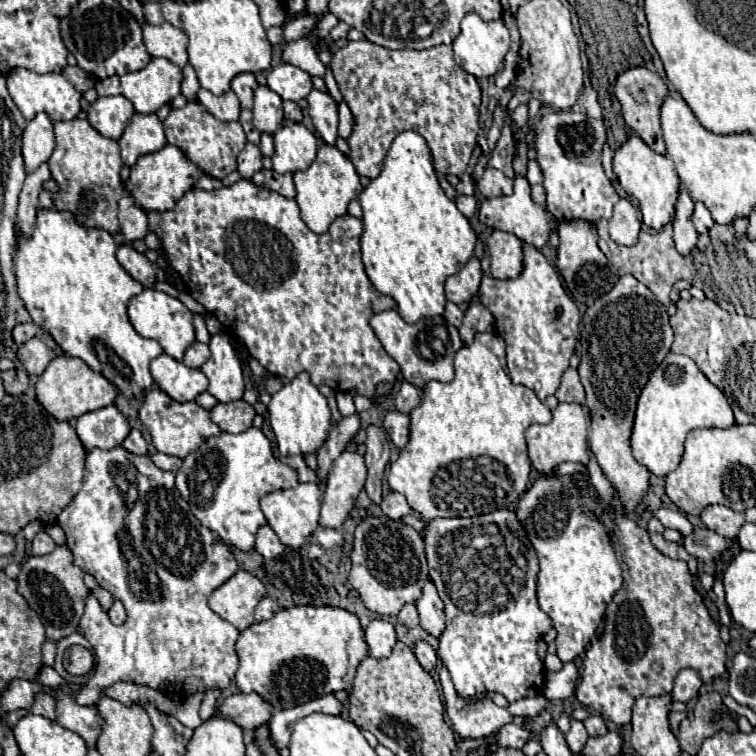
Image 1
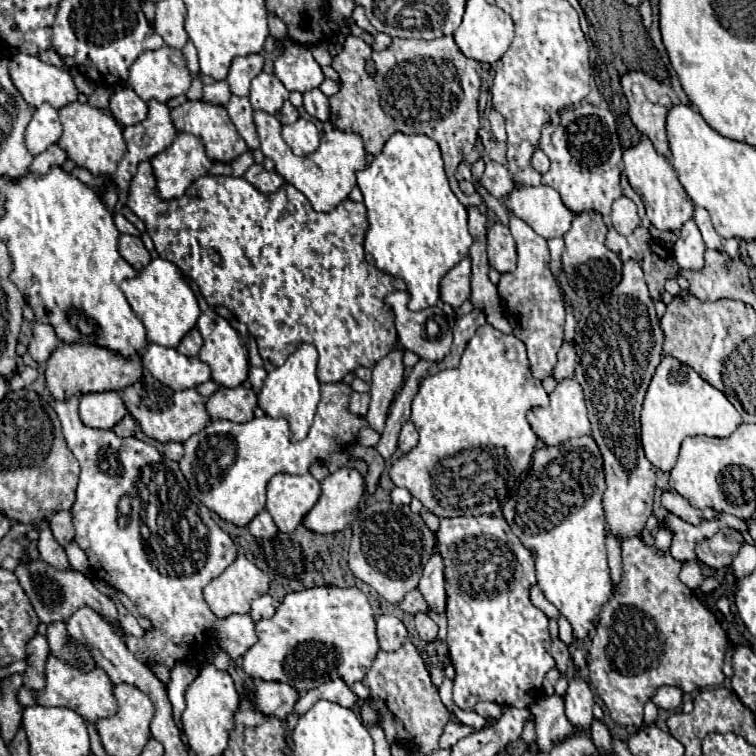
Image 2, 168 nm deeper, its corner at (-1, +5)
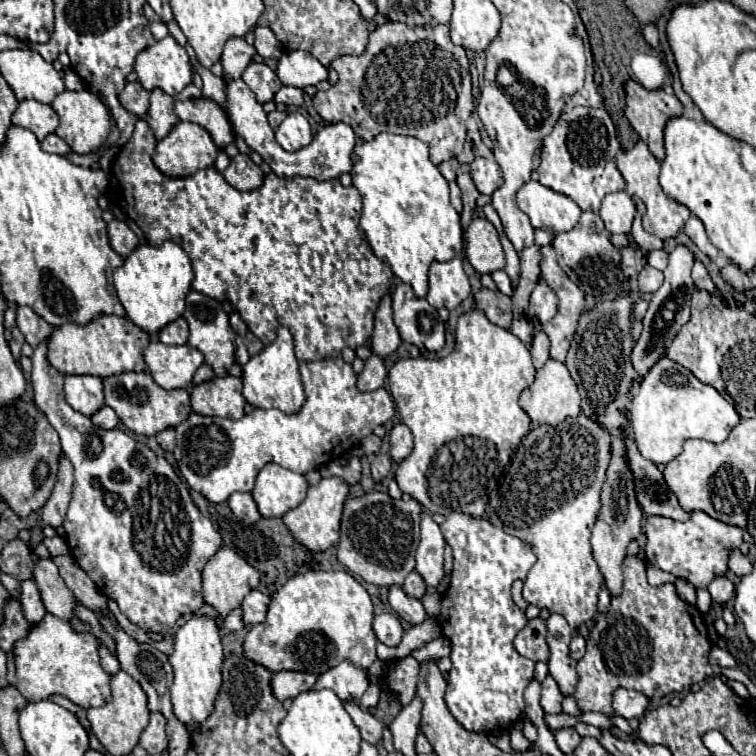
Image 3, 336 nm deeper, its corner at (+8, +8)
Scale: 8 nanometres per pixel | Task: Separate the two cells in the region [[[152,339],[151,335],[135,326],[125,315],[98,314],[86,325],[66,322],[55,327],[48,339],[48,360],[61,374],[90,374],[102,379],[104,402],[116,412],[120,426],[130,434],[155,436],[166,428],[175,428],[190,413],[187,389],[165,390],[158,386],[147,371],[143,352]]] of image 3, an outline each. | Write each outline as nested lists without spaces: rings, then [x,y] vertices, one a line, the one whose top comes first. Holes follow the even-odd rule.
[[[98,314],[86,325],[66,322],[55,327],[48,339],[48,360],[61,374],[90,374],[100,379],[123,372],[145,372],[147,364],[143,352],[152,339],[151,335],[135,326],[125,315]]]
[[[149,371],[123,372],[115,376],[107,376],[102,379],[104,402],[116,412],[120,419],[120,426],[130,434],[143,434],[155,436],[166,428],[175,428],[184,422],[190,413],[189,391],[187,389],[165,390],[158,386]]]

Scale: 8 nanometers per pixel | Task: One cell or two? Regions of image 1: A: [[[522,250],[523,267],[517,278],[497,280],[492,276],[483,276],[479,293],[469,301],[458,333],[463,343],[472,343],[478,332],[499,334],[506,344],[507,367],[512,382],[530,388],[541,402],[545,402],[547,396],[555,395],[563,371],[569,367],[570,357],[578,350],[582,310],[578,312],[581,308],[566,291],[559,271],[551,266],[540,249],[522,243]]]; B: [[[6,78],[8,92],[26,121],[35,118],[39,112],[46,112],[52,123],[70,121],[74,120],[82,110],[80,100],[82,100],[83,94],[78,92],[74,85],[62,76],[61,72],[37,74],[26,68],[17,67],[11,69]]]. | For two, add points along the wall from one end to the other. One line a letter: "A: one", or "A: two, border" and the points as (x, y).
A: two, border (479, 293), (478, 300), (493, 315), (495, 332)
B: one

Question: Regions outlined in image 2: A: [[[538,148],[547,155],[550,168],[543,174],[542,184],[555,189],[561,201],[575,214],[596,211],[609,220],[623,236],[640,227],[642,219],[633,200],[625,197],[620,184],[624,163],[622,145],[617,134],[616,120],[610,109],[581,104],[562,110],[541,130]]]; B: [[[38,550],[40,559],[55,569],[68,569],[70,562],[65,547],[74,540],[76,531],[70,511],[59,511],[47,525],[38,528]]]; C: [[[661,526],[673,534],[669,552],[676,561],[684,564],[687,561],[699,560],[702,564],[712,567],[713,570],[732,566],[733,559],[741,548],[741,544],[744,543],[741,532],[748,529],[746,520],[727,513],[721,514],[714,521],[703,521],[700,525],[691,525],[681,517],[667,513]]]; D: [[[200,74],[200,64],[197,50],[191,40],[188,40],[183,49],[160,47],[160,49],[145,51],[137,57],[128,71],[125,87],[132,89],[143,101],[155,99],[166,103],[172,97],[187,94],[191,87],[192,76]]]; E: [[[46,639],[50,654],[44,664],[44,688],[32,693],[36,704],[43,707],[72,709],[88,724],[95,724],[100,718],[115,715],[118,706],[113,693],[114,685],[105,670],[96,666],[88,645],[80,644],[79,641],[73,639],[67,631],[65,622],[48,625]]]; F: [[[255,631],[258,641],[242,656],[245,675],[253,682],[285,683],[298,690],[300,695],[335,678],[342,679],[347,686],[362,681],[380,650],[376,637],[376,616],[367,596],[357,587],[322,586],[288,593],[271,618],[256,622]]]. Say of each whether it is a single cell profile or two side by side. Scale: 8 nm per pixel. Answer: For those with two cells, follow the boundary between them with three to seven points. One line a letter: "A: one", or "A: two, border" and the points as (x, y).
A: two, border (623, 195), (619, 196), (611, 204), (608, 219)
B: two, border (47, 524), (52, 536), (63, 548)
C: two, border (740, 532), (731, 526), (722, 526), (712, 536), (700, 540), (693, 547), (697, 559)
D: two, border (180, 49), (186, 68), (192, 75)
E: two, border (50, 655), (84, 672), (96, 667)
F: one

